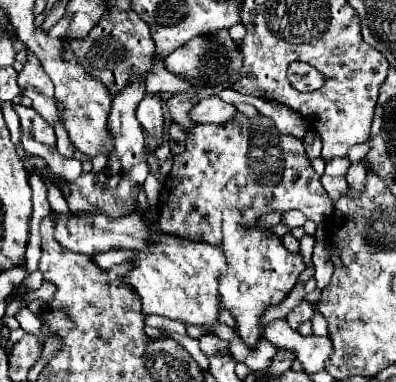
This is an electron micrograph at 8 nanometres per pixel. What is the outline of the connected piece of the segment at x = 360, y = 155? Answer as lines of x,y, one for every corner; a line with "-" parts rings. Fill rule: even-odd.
369,140
362,144
354,145
354,147
352,147
350,151
348,151
347,158
351,163
360,162
360,160
362,160
367,155
371,146
372,144

